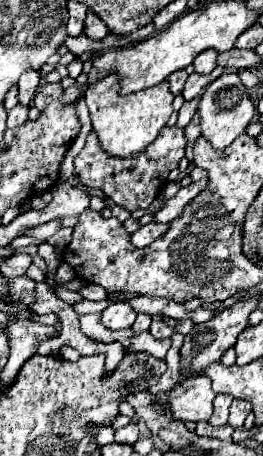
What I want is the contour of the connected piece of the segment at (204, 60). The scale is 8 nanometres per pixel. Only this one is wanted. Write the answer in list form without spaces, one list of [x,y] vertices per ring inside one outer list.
[[[205,50],[193,60],[193,68],[195,68],[197,74],[209,74],[217,66],[215,60],[217,60],[217,52],[215,50]]]

